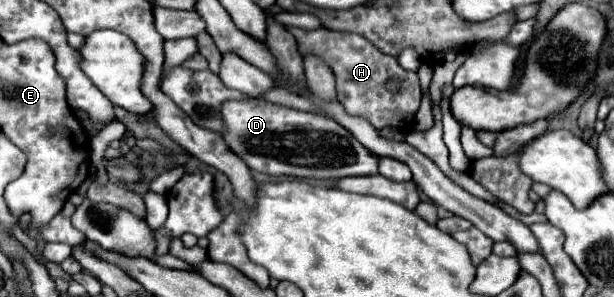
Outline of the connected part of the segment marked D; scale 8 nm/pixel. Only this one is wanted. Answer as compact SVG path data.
M229 100L221 108L225 120L223 140L245 160L251 170L273 176L297 176L315 180L337 180L345 176L379 174L377 156L369 152L349 130L331 118L301 112L257 100Z

